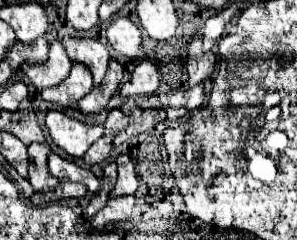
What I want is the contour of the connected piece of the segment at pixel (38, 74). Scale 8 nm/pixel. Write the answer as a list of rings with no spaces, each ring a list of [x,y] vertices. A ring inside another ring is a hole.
[[[55,40],[49,48],[49,58],[43,64],[37,66],[21,66],[21,70],[29,76],[33,86],[37,90],[43,90],[47,86],[59,84],[63,78],[67,78],[71,68],[71,60],[65,54],[65,48],[59,40]]]

